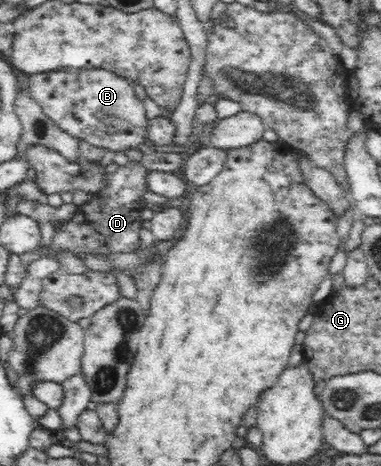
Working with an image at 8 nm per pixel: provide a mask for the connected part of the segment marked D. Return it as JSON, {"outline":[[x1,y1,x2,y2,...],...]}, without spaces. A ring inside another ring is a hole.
{"outline":[[130,160,129,164,120,166,108,178,107,186,99,195,92,196,89,202,85,202,76,208,75,214,71,216,70,220,61,224,57,231,55,231,54,239,51,244,54,247,65,248,74,255,77,254,79,258,91,256,91,254,137,254,142,255,143,246,141,246,141,210,145,208,145,194,151,192,147,176,151,176,153,171,145,168,139,161]]}

